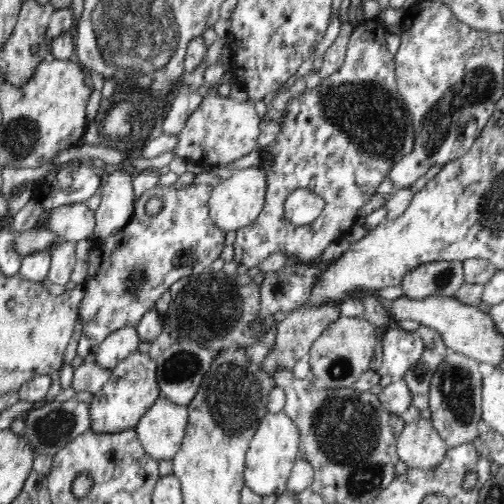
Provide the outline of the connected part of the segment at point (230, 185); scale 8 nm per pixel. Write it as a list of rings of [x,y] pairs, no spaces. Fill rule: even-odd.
[[[254,165],[242,170],[234,170],[230,178],[220,181],[213,187],[209,201],[209,214],[212,223],[224,233],[238,231],[249,226],[260,216],[266,202],[266,174],[265,171]]]

